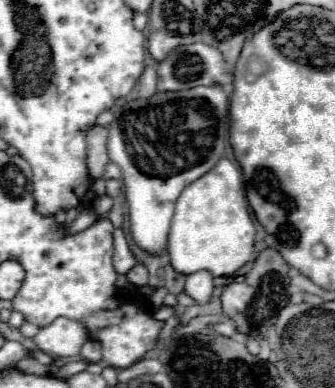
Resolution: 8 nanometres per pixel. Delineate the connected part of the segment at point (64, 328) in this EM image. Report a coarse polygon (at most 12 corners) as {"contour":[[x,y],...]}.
{"contour":[[57,318],[33,338],[57,358],[77,356],[85,326]]}

